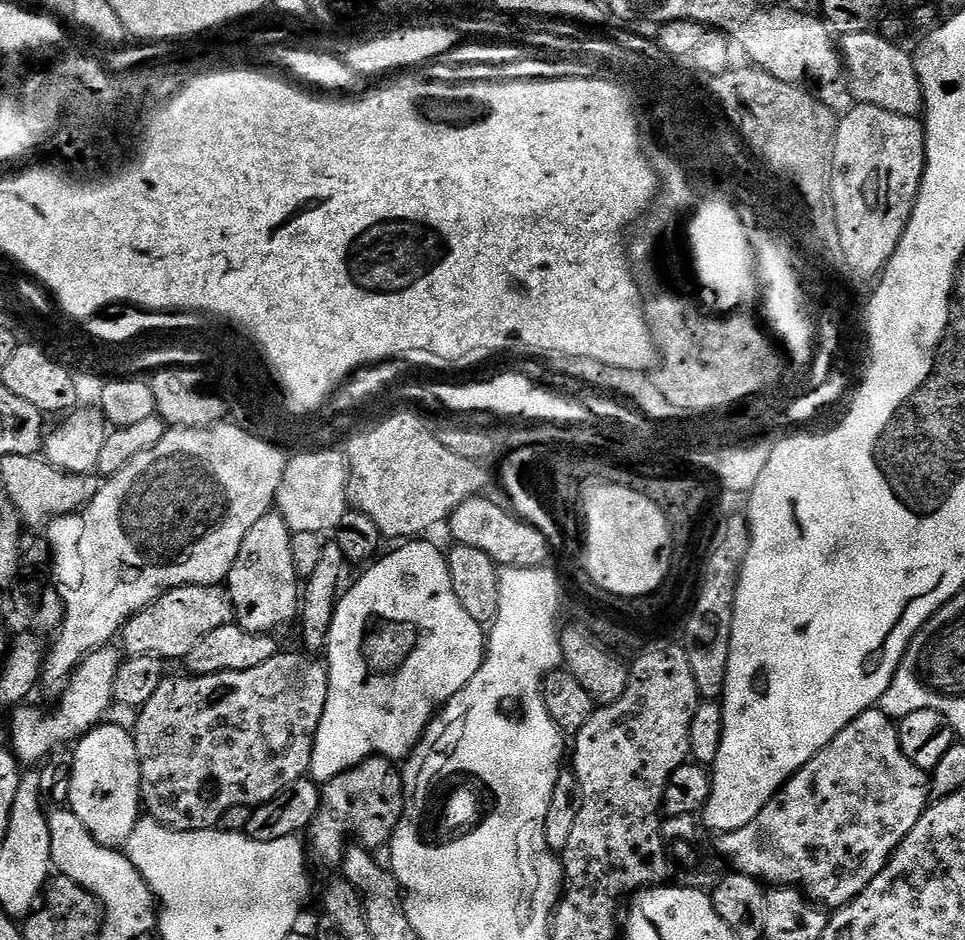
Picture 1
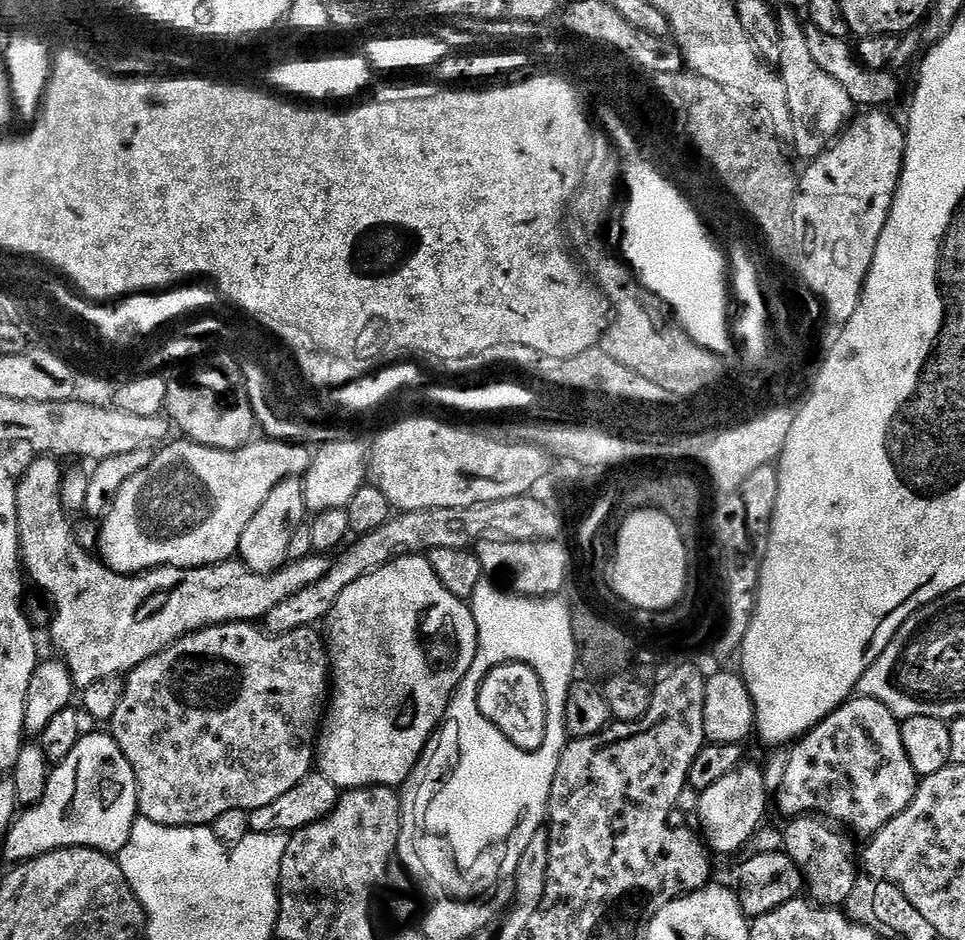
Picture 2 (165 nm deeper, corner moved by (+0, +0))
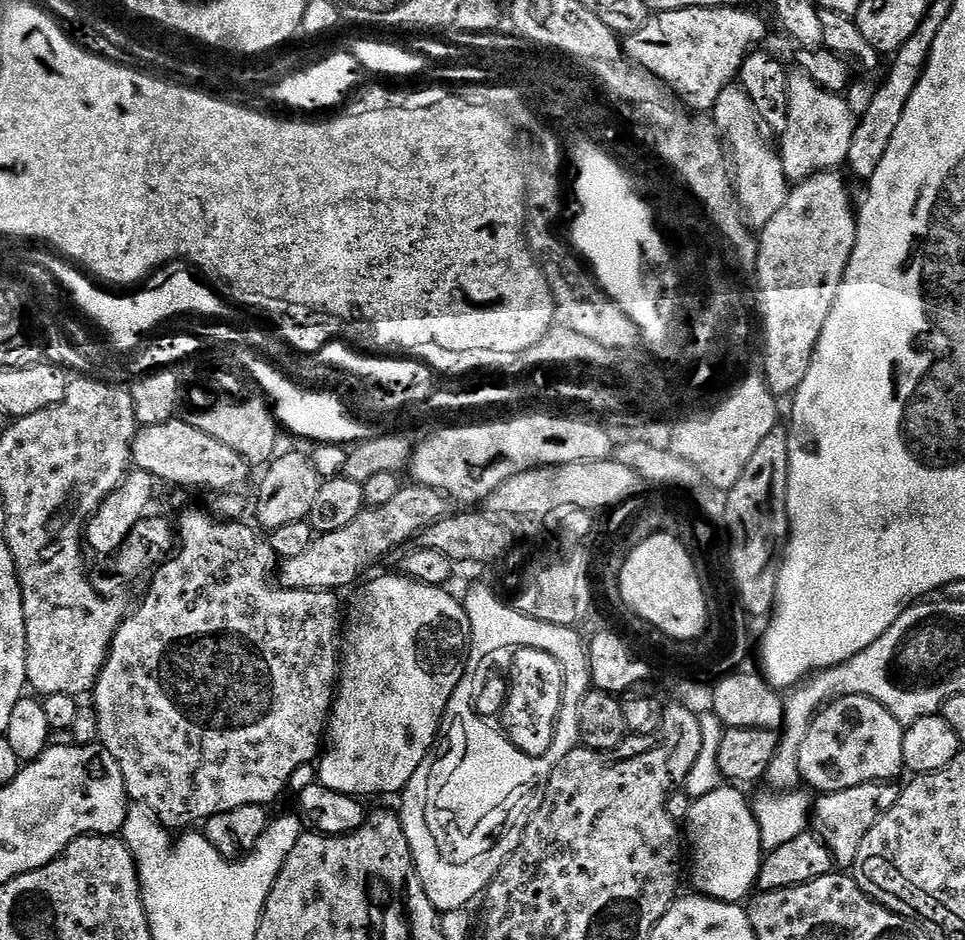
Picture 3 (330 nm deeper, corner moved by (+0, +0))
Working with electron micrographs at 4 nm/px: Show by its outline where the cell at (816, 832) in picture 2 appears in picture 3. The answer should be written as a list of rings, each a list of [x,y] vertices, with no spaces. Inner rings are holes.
[[[885,782],[882,784],[863,784],[850,786],[850,790],[825,792],[817,795],[814,800],[814,811],[810,820],[814,825],[815,835],[820,837],[832,852],[832,859],[841,869],[848,870],[855,865],[858,850],[862,850],[862,838],[870,834],[883,813],[890,811],[898,802],[902,788],[899,783]]]

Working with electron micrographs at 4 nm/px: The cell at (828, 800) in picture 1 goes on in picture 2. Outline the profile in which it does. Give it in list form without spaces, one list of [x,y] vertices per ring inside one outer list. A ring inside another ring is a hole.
[[[869,696],[852,698],[841,704],[807,736],[795,741],[793,752],[787,753],[786,778],[782,778],[782,786],[774,793],[775,807],[776,804],[780,807],[784,818],[819,814],[831,818],[837,825],[852,827],[857,837],[875,836],[882,826],[898,818],[898,814],[910,806],[916,793],[918,777],[914,766],[910,766],[906,746],[902,746],[900,725],[901,721],[889,708]]]

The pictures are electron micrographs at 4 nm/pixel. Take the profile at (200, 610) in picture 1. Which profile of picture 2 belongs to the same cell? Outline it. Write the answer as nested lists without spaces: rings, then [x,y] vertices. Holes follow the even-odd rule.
[[[36,458],[36,461],[25,470],[24,477],[19,477],[16,485],[16,505],[18,506],[18,530],[20,531],[20,559],[27,579],[29,581],[32,579],[52,599],[52,644],[60,651],[58,653],[59,659],[68,668],[68,672],[72,675],[72,683],[77,689],[83,690],[89,688],[94,682],[98,682],[102,678],[110,678],[111,676],[120,676],[121,674],[133,672],[138,665],[146,662],[146,658],[166,650],[174,642],[178,642],[191,632],[200,631],[201,628],[209,628],[215,624],[242,624],[245,622],[263,621],[275,608],[282,606],[282,602],[286,602],[286,598],[294,598],[294,594],[298,594],[298,590],[306,590],[306,586],[314,586],[314,582],[318,582],[318,578],[322,578],[328,572],[330,560],[324,554],[310,554],[301,560],[289,560],[283,568],[269,573],[251,572],[244,565],[244,561],[239,558],[223,560],[217,564],[209,564],[206,568],[157,568],[155,569],[154,576],[157,576],[160,580],[168,580],[168,584],[160,584],[157,588],[147,588],[144,584],[136,584],[129,590],[128,597],[125,598],[123,604],[122,601],[116,600],[116,588],[126,587],[129,577],[113,572],[107,564],[101,562],[95,555],[93,555],[94,557],[88,556],[87,550],[76,541],[76,536],[72,533],[71,523],[73,521],[64,512],[62,498],[60,497],[61,484],[65,477],[65,473],[63,471],[60,472],[60,464],[61,461],[56,458]]]

